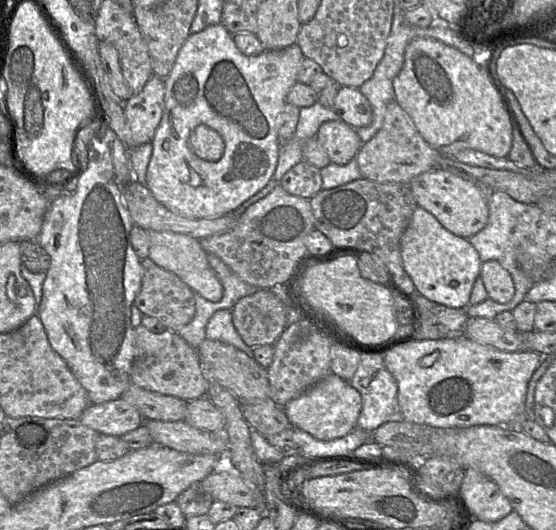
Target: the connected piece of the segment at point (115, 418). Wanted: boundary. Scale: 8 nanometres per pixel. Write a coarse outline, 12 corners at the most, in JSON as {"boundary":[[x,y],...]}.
{"boundary":[[121,397],[90,404],[79,419],[116,437],[138,428],[141,413]]}

